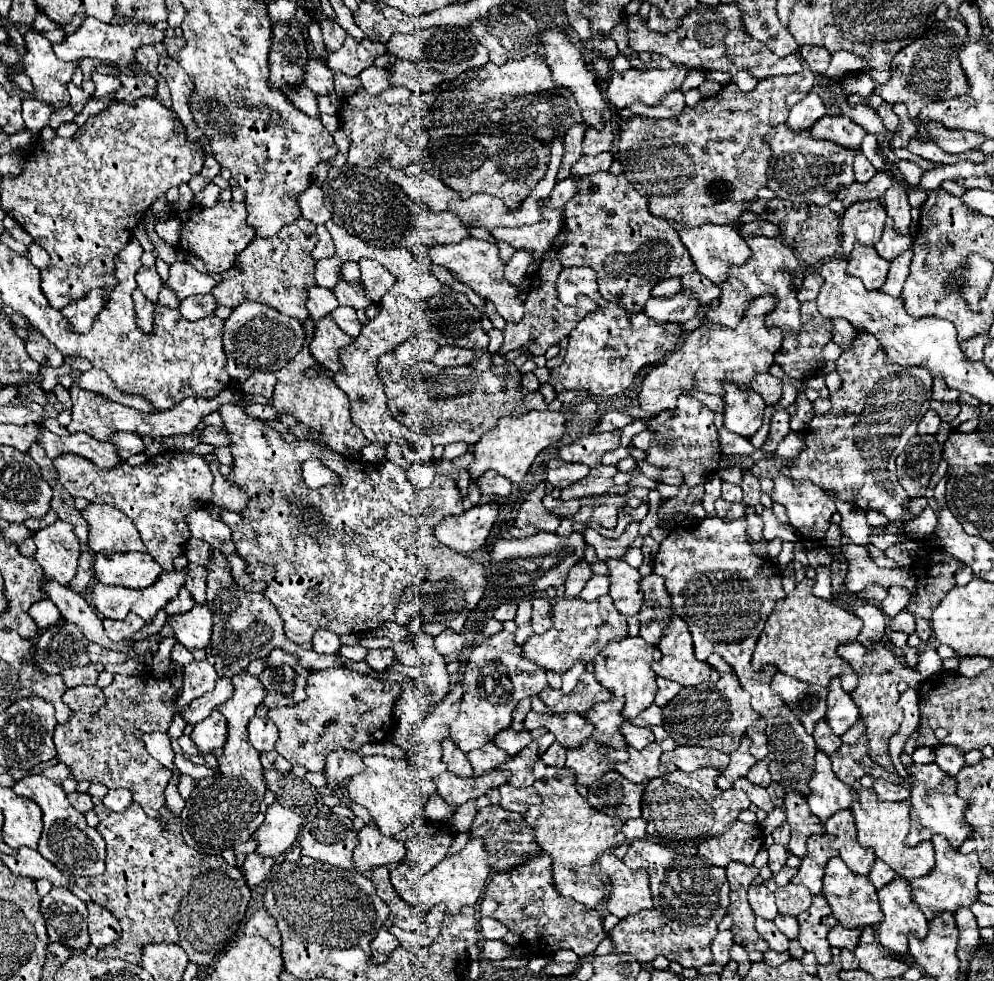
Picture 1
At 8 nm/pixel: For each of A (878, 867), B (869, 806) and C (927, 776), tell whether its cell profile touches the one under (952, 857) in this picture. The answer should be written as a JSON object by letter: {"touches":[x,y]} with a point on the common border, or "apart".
{"A":"apart","B":{"touches":[929,871]},"C":{"touches":[945,838]}}

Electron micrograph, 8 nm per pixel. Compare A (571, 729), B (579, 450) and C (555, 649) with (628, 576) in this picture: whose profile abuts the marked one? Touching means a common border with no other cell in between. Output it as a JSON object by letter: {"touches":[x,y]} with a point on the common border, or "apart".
{"A":"apart","B":"apart","C":{"touches":[616,606]}}

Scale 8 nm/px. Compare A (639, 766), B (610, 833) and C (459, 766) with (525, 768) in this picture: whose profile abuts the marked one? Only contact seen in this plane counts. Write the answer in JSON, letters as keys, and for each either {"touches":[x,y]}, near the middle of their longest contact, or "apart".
{"A":"apart","B":{"touches":[533,772]},"C":"apart"}

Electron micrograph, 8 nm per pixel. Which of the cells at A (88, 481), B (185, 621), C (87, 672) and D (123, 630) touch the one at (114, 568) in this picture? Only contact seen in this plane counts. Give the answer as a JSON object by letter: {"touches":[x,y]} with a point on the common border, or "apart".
{"A":{"touches":[155,561]},"B":"apart","C":"apart","D":"apart"}

